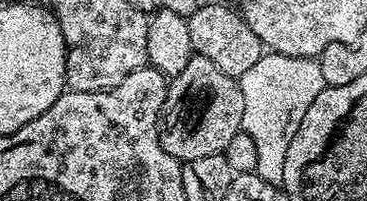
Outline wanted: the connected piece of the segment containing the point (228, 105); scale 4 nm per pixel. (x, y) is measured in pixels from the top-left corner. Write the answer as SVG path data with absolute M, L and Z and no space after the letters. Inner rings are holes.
M203 57L201 79L197 81L197 71L195 71L195 67L191 69L191 62L189 62L183 71L175 74L169 81L167 95L181 95L189 87L193 87L193 83L203 83L205 87L213 87L213 107L205 117L205 127L199 123L199 131L195 133L193 139L181 139L181 145L163 145L163 151L167 151L167 155L171 155L176 161L182 163L191 159L203 159L203 155L224 153L227 143L231 143L231 139L235 139L235 135L242 132L243 91L238 78L234 74L232 77L231 74L226 73L226 70L221 65L211 63L211 59ZM211 67L215 67L215 71L211 71Z

